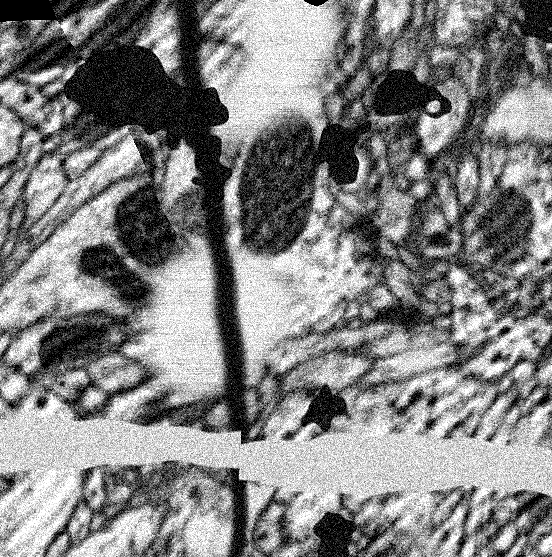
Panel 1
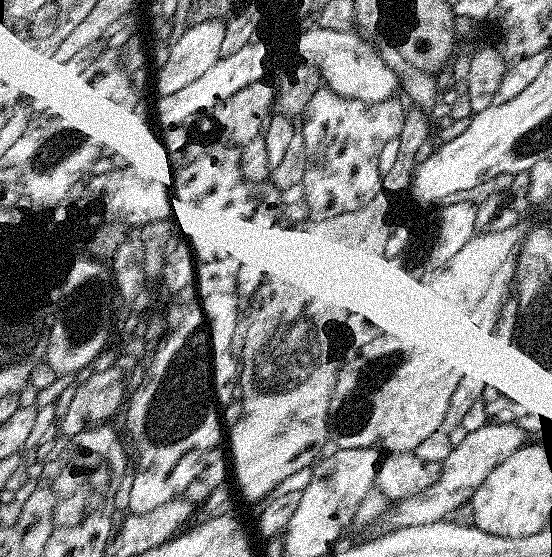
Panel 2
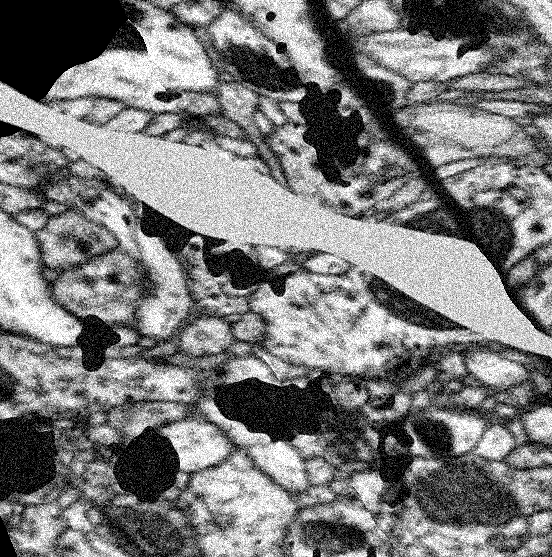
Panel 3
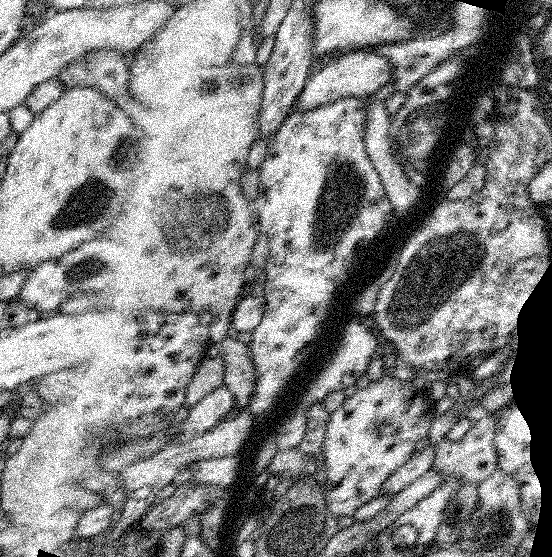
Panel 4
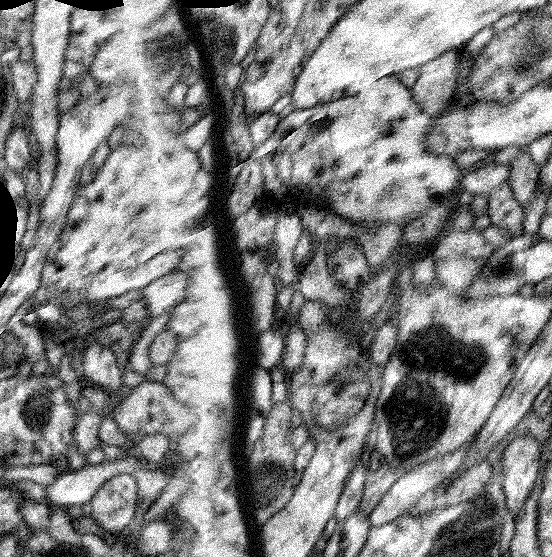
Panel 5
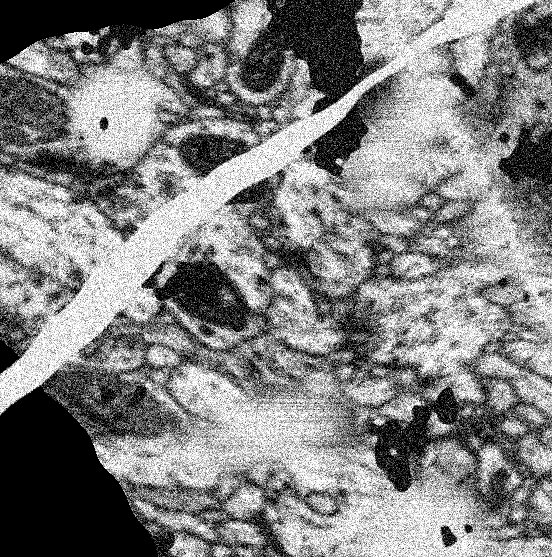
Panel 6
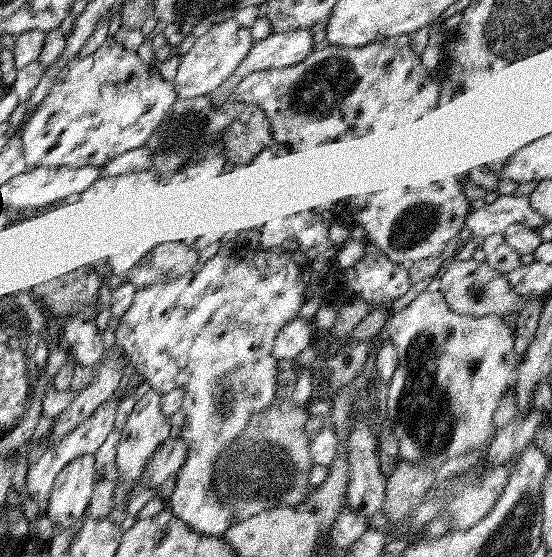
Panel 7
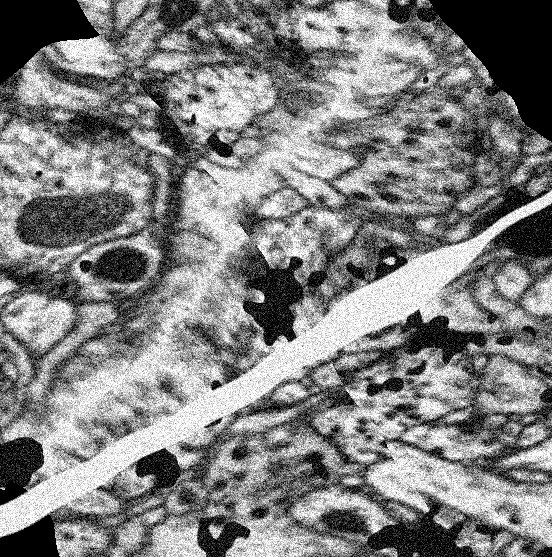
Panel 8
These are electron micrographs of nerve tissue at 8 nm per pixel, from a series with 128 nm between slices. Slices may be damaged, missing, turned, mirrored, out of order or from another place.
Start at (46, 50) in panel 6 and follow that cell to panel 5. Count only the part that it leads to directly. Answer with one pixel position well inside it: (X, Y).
(488, 125)

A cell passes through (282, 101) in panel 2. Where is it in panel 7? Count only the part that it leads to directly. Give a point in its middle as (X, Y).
(243, 127)

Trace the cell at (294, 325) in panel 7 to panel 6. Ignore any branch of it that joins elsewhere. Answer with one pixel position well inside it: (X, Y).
(413, 264)

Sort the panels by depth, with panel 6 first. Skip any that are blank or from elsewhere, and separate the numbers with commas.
6, 7, 5, 1, 3, 2, 4, 8

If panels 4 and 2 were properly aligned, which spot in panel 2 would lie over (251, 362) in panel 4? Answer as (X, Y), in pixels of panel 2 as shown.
(258, 195)

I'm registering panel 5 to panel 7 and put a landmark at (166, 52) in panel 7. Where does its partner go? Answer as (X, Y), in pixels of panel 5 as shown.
(187, 123)

